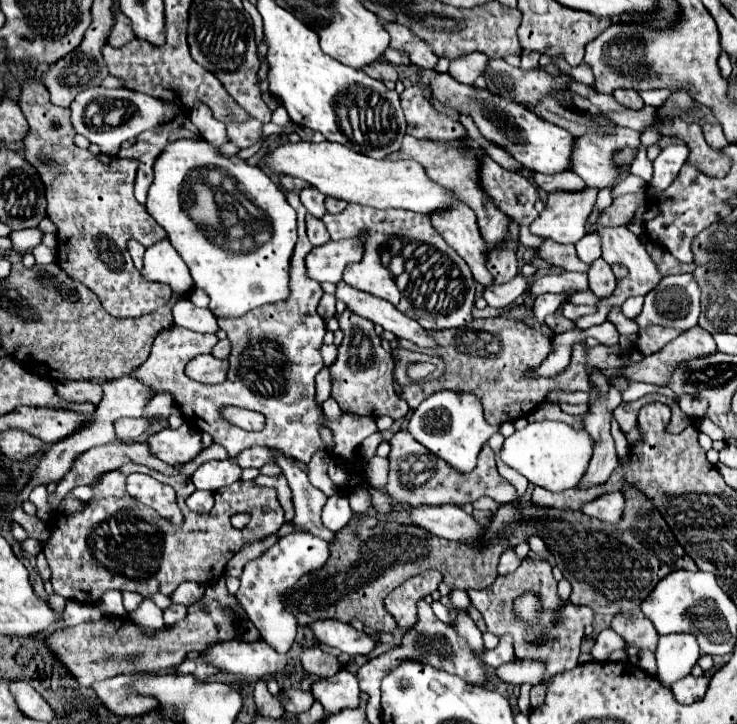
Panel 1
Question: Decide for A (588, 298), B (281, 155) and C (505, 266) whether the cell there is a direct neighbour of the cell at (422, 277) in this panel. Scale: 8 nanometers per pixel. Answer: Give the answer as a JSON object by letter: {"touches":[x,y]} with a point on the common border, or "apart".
{"A":"apart","B":{"touches":[390,208]},"C":"apart"}

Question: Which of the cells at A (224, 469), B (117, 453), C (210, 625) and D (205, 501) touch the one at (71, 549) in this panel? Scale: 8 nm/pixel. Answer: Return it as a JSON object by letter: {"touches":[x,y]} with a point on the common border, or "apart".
{"A":{"touches":[227,485]},"B":{"touches":[121,468]},"C":{"touches":[215,578]},"D":{"touches":[195,511]}}

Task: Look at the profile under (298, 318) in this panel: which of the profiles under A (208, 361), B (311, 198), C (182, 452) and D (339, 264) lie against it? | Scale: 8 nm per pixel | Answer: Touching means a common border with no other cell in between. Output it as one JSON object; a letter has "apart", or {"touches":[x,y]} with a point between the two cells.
{"A":{"touches":[191,377]},"B":{"touches":[302,202]},"C":{"touches":[193,426]},"D":{"touches":[306,270]}}

